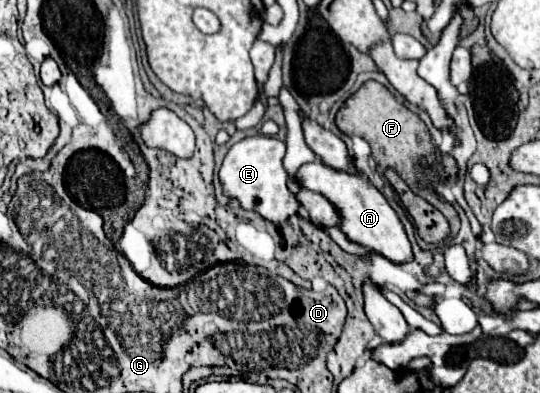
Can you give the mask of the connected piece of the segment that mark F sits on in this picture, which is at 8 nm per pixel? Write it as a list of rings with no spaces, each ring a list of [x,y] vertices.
[[[377,81],[363,83],[337,111],[335,123],[339,131],[343,131],[345,135],[363,137],[373,149],[373,159],[377,161],[377,167],[381,167],[383,171],[389,167],[395,169],[399,177],[411,187],[415,181],[411,173],[411,165],[415,163],[415,159],[419,157],[429,159],[437,153],[437,147],[433,145],[425,123],[413,111],[409,111],[401,101],[397,101],[387,87],[383,87]]]

